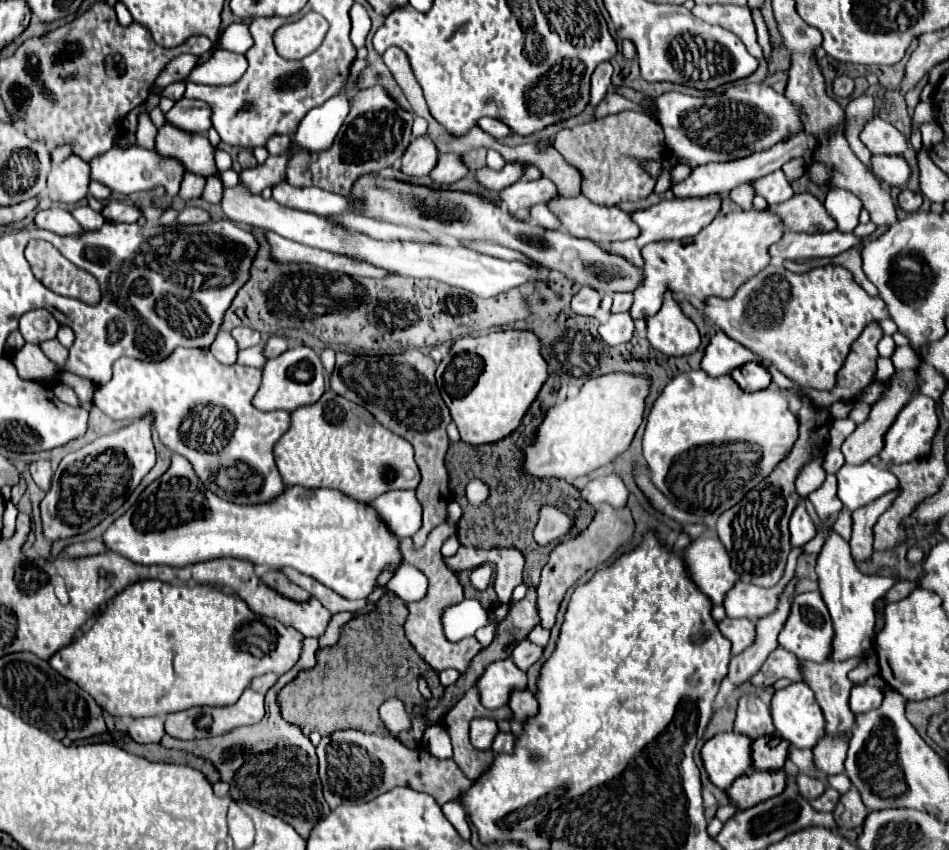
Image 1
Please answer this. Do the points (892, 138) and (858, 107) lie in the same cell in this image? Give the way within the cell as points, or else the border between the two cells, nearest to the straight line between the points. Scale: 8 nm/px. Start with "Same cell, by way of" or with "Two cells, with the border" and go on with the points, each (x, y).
Two cells, with the border (873, 156), (868, 147), (860, 141), (860, 133), (866, 123), (874, 118)

